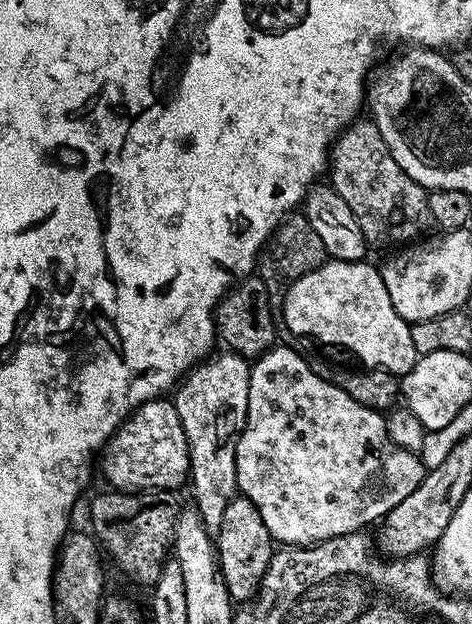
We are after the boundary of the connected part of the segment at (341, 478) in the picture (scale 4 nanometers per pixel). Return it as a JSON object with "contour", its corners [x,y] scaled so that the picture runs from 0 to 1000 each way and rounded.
{"contour":[[[585,553],[532,582],[528,655],[515,692],[502,707],[504,792],[536,803],[536,809],[544,809],[544,822],[553,822],[553,835],[561,835],[561,848],[570,848],[576,865],[585,872],[612,877],[657,877],[661,870],[678,870],[750,851],[769,851],[775,838],[790,837],[792,840],[809,833],[811,827],[824,824],[833,814],[850,809],[850,803],[858,803],[858,796],[867,796],[867,790],[875,790],[875,784],[892,777],[898,760],[900,750],[886,728],[850,720],[824,700],[820,673],[805,660],[782,655],[773,649],[756,649],[756,643],[748,643],[748,636],[739,636],[739,630],[725,627],[712,614],[701,612],[699,606],[672,604],[672,598],[663,598],[663,591],[650,583],[648,574],[640,567],[633,571],[621,558]]]}

